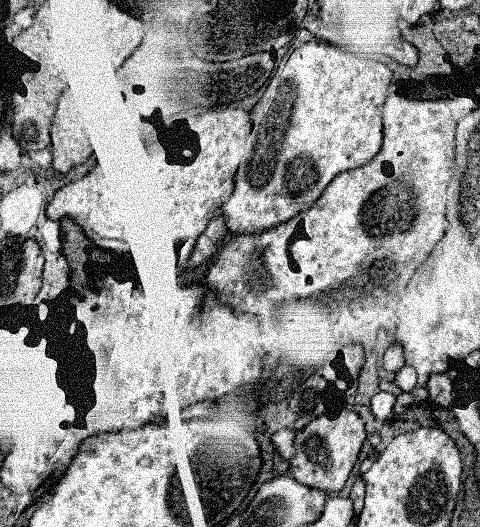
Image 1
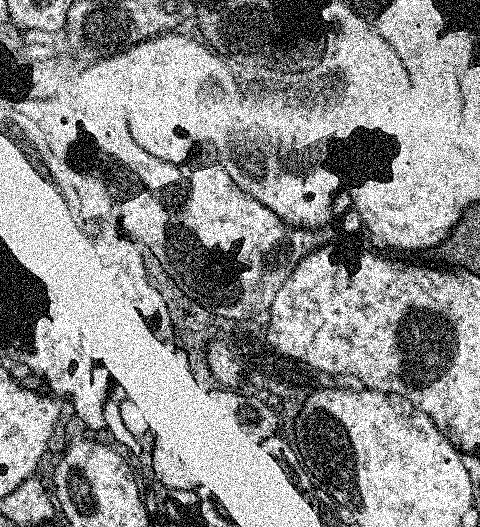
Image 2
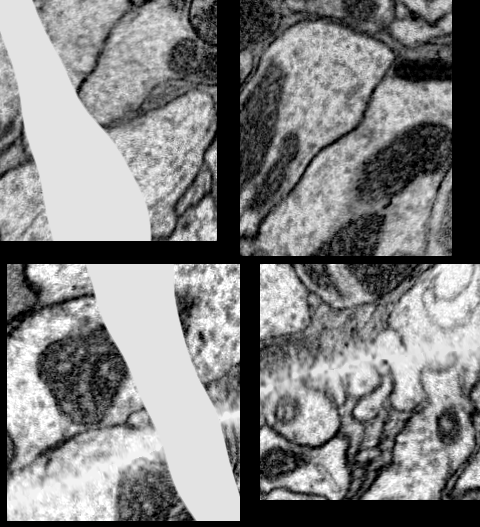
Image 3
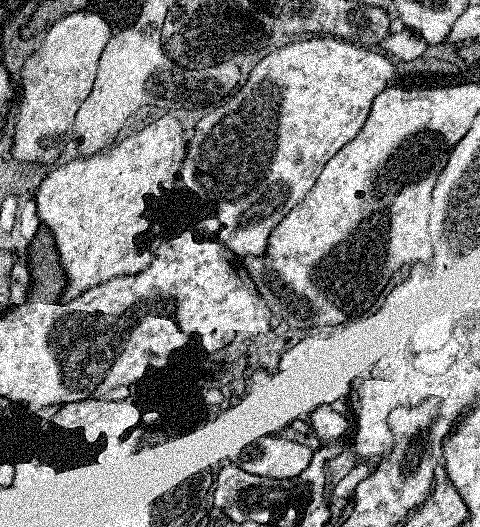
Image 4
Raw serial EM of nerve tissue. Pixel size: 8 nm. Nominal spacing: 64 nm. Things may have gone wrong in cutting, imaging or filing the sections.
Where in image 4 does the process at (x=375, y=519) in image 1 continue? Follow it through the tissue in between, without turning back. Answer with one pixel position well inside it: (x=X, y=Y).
(x=402, y=480)

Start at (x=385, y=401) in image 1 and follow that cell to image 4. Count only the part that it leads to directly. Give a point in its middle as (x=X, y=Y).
(x=327, y=425)

